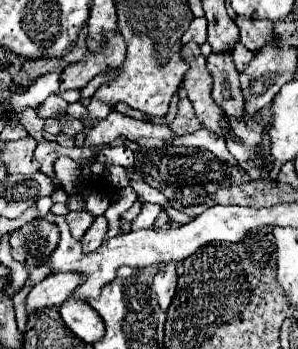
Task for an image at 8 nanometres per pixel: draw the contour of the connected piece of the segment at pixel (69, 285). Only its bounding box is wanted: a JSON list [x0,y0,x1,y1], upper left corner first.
[25,273,83,315]

